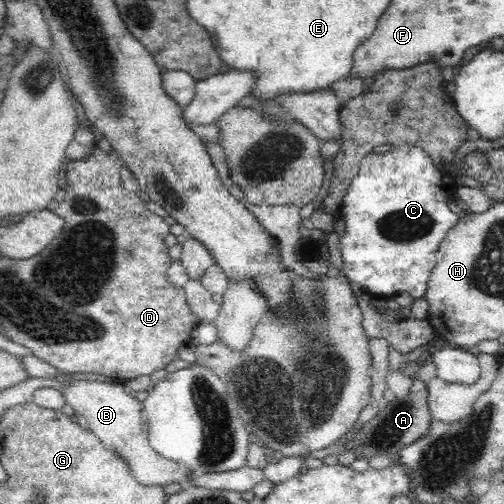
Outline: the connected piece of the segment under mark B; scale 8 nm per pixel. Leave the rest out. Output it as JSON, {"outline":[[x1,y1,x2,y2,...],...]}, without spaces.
{"outline":[[88,378,68,380,58,391,64,397,64,404,71,406,73,414,80,417,81,422,95,434,101,444,126,461,140,485,165,487,174,482,188,484,191,473,180,470,174,462,159,455,151,447,142,429,144,414,140,397,126,391,123,385]]}

